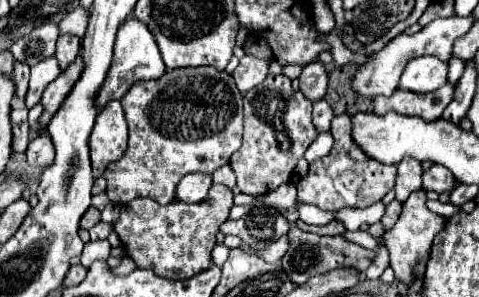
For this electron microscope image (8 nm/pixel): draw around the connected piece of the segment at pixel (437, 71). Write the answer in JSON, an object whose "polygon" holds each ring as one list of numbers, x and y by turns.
{"polygon":[[417,57,413,59,399,81,399,89,407,89,413,93,427,93,443,87,447,83,449,63,439,61,435,57]]}

